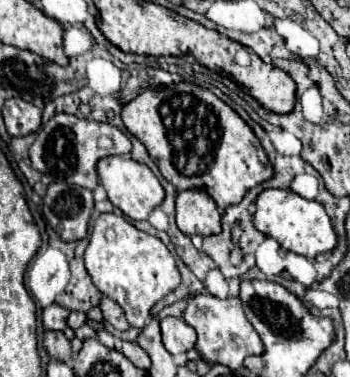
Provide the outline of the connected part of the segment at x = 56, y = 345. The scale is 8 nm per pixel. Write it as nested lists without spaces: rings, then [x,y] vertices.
[[[45,331],[43,347],[57,361],[69,361],[71,359],[71,343],[63,335],[63,331]]]

